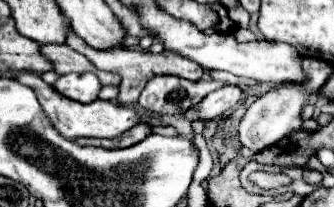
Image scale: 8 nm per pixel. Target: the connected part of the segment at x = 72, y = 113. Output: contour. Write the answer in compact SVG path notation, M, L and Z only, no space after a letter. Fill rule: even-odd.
M30 72L18 74L16 80L20 80L22 84L26 84L30 88L34 88L34 92L38 96L38 102L42 104L44 112L48 114L52 124L58 128L58 132L68 140L76 140L76 138L82 138L82 136L116 138L116 136L124 134L126 130L130 130L132 126L140 124L140 116L130 106L120 106L120 104L114 104L114 102L108 102L108 100L94 100L90 104L78 104L70 98L60 96L52 86L42 82L42 78L38 74L30 74Z

